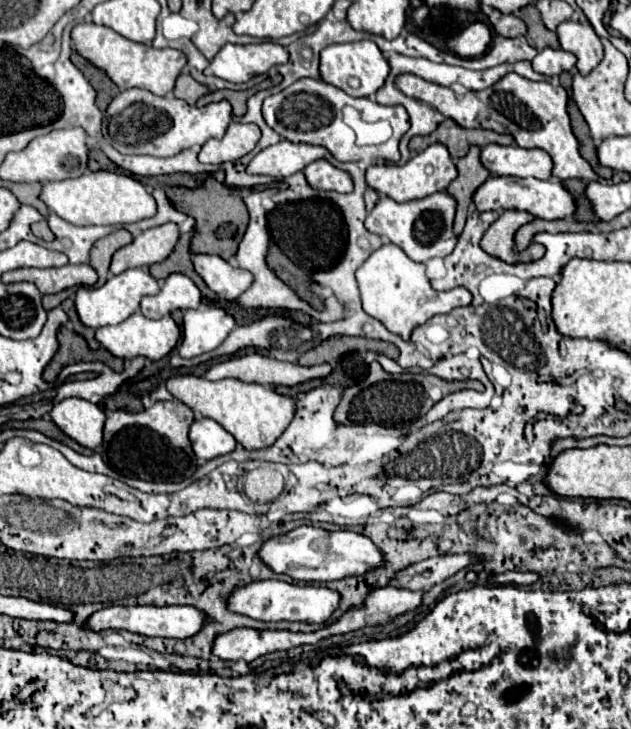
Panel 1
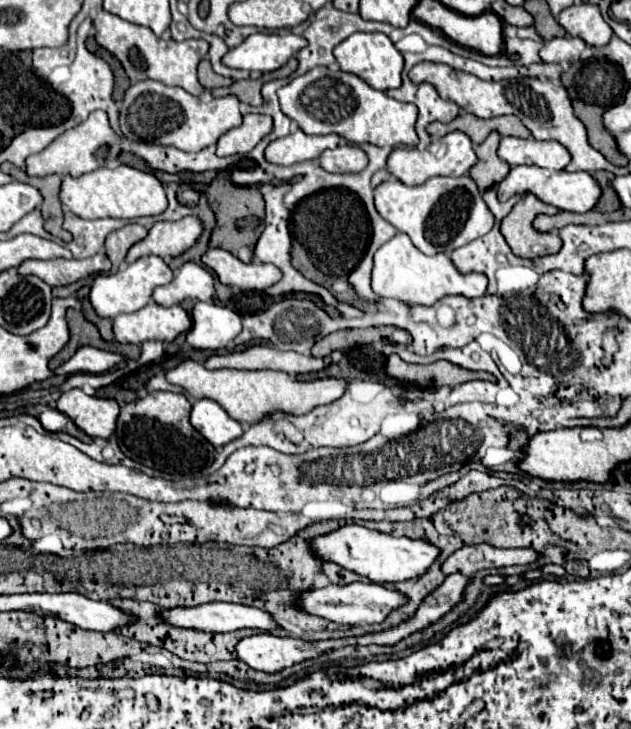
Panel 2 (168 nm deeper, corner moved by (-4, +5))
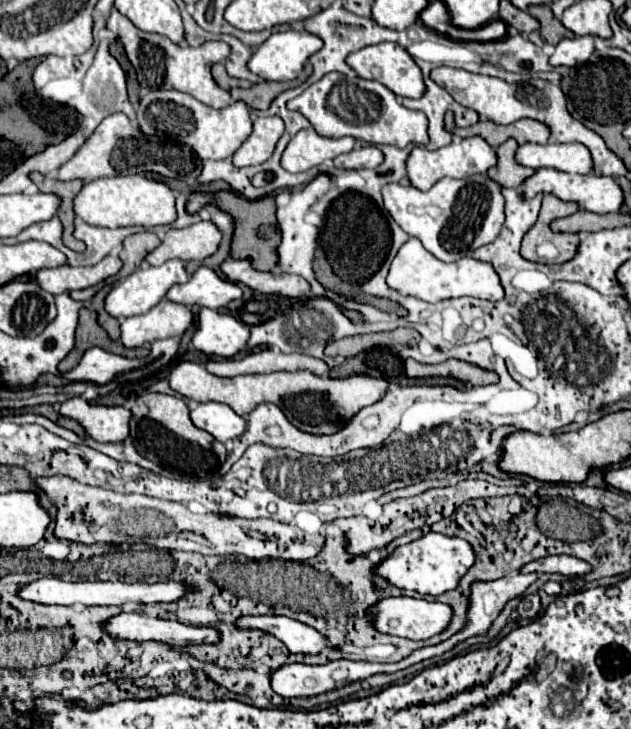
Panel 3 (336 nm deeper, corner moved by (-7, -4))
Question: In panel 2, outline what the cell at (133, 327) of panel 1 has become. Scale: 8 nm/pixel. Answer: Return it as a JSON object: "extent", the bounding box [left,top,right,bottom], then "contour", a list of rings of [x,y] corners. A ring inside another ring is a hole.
{"extent":[114,300,192,344],"contour":[[[150,300],[144,308],[132,314],[118,314],[114,318],[114,334],[122,344],[142,344],[146,340],[172,342],[178,334],[192,326],[190,314],[180,306],[160,306]]]}

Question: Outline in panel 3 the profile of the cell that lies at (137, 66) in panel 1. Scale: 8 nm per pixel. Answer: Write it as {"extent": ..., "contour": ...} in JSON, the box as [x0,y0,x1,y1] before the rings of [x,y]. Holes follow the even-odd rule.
{"extent":[107,11,233,109],"contour":[[[111,11],[111,17],[107,19],[107,29],[113,31],[119,39],[119,43],[125,49],[127,59],[137,71],[137,81],[143,89],[177,89],[183,93],[193,95],[197,101],[221,109],[233,103],[231,95],[223,89],[219,89],[211,77],[211,65],[225,61],[229,55],[229,45],[223,41],[205,41],[199,47],[179,47],[171,43],[167,37],[161,37],[157,33],[145,33],[137,29],[125,15],[119,11]]]}

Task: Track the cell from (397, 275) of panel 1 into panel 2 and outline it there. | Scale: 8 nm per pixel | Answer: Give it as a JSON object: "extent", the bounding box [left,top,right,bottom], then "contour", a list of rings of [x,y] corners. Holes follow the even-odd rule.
{"extent":[372,234,488,304],"contour":[[[396,234],[388,240],[374,256],[374,270],[372,270],[372,290],[378,296],[398,298],[406,304],[434,304],[446,294],[462,294],[468,298],[484,296],[488,288],[488,278],[478,272],[462,274],[454,262],[446,254],[426,256],[422,254],[410,240],[408,234]]]}

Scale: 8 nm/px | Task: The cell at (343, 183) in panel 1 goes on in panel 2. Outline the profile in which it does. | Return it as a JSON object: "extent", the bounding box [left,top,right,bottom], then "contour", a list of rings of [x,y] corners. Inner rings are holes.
{"extent":[318,144,368,174],"contour":[[[342,144],[334,150],[324,150],[318,158],[320,166],[328,172],[342,174],[342,172],[360,172],[368,164],[368,156],[356,144]],[[354,146],[354,148],[352,148]]]}

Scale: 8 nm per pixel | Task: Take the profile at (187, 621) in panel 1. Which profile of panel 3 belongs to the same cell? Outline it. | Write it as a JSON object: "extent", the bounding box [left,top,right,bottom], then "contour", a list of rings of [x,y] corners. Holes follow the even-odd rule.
{"extent":[235,615,329,653],"contour":[[[245,615],[239,617],[235,625],[269,631],[273,637],[283,641],[291,653],[319,653],[329,647],[329,643],[323,641],[317,631],[279,615]]]}

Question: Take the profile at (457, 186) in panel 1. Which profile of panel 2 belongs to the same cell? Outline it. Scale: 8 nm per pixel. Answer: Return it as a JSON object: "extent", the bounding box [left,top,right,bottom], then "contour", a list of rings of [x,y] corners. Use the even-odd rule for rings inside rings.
{"extent":[470,132,510,192],"contour":[[[492,132],[480,146],[476,146],[478,162],[470,168],[470,176],[476,180],[476,184],[480,184],[482,192],[492,184],[500,184],[510,172],[510,164],[500,160],[496,154],[500,138],[502,136],[498,132]]]}

